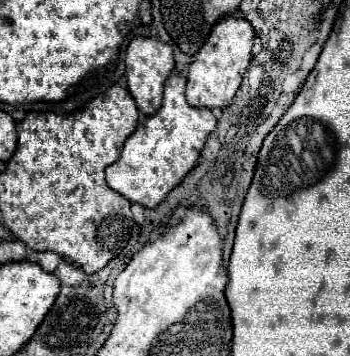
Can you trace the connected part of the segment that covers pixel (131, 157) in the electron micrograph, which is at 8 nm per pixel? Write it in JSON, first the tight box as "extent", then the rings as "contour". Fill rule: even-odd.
{"extent":[105,73,217,207],"contour":[[[181,73],[167,77],[159,111],[141,119],[135,133],[127,137],[119,159],[105,169],[109,187],[143,207],[159,205],[163,197],[181,183],[183,175],[197,163],[207,135],[217,125],[209,109],[195,109],[185,101],[185,85],[187,77]]]}

